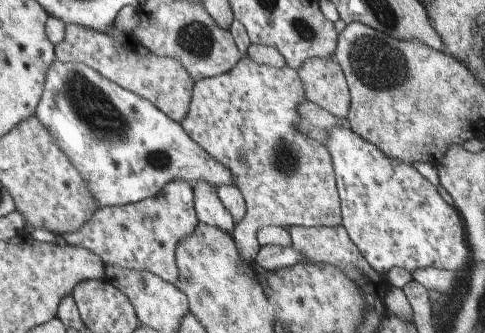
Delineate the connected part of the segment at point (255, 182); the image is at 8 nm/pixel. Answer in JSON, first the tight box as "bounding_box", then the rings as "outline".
{"bounding_box":[178,58,341,263],"outline":[[[240,58],[229,71],[194,81],[185,117],[178,123],[194,143],[231,173],[233,186],[243,196],[245,215],[231,232],[237,253],[243,261],[253,263],[259,248],[254,235],[261,227],[335,227],[341,223],[331,156],[323,144],[307,137],[304,131],[295,127],[295,122],[299,121],[295,107],[301,101],[306,101],[305,93],[294,69],[287,65],[269,67],[249,58]]]}

